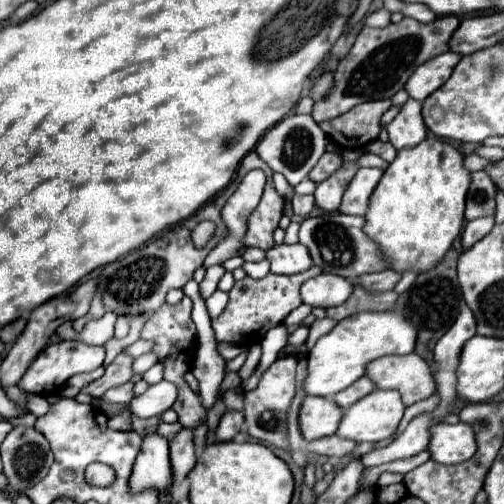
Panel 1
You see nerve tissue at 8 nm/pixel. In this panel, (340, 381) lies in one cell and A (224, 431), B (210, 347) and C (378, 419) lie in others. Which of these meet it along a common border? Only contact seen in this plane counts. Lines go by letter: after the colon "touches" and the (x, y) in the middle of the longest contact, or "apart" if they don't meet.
A: apart
B: apart
C: apart

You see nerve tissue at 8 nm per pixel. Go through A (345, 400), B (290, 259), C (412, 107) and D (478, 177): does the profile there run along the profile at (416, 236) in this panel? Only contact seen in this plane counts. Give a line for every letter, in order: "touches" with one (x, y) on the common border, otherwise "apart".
A: apart
B: apart
C: touches (411, 147)
D: touches (465, 197)

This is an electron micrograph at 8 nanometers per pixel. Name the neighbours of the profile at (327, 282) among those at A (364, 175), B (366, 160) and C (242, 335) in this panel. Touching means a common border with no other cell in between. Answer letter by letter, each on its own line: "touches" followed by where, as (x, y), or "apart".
A: apart
B: apart
C: touches (302, 283)

